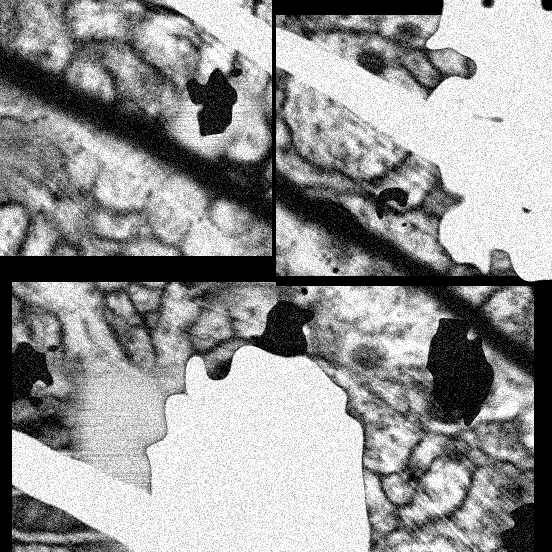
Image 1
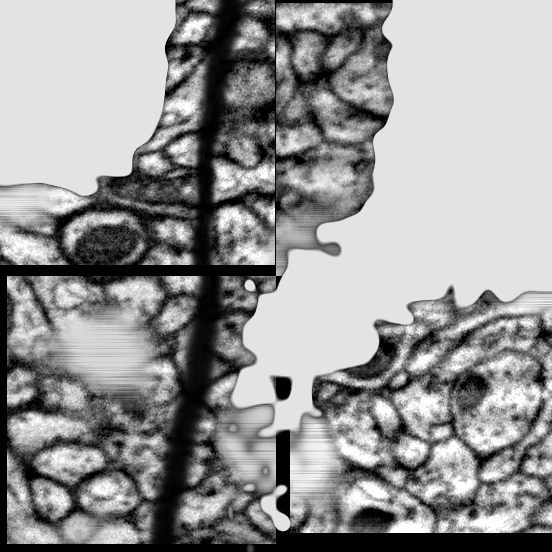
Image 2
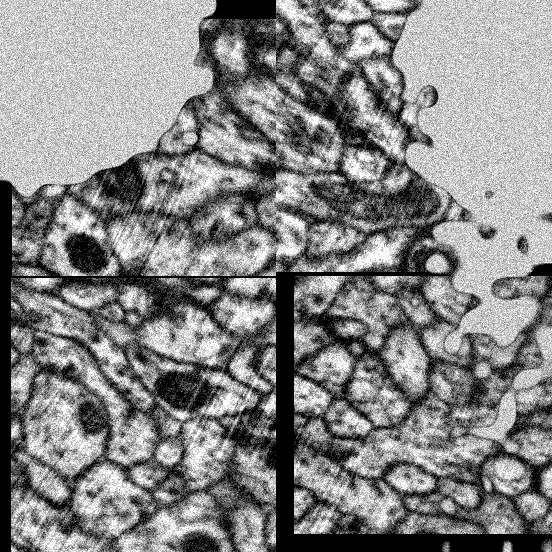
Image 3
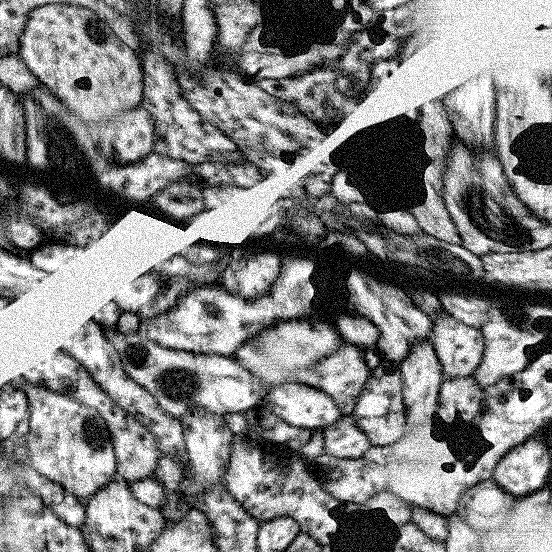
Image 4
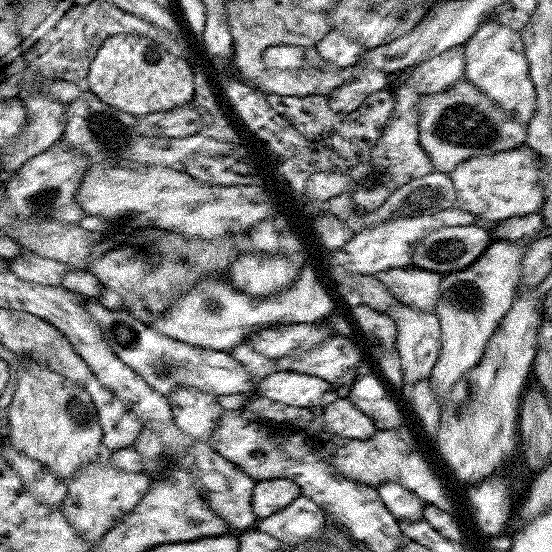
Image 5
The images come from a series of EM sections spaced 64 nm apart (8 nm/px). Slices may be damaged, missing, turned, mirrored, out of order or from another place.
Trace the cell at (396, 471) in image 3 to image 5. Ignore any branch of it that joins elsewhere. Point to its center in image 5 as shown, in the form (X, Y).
(402, 504)

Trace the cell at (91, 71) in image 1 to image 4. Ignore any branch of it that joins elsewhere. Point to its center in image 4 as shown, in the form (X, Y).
(421, 375)

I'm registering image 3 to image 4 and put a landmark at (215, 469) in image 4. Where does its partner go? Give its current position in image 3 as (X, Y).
(215, 460)

